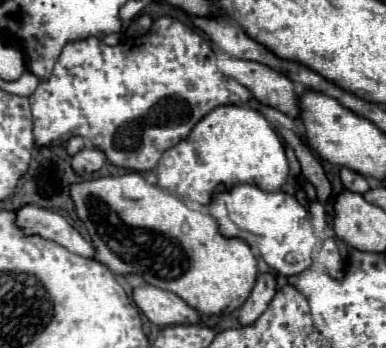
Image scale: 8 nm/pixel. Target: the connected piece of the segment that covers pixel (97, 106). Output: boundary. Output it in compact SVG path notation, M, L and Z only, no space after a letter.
M162 16L154 22L146 38L138 38L130 50L122 44L108 46L98 38L66 44L50 78L46 78L30 96L34 118L32 132L36 146L60 146L70 136L88 138L92 146L108 156L108 162L132 172L146 172L158 164L164 150L184 140L196 122L210 110L227 104L245 104L250 98L251 93L246 87L218 72L214 52L200 34L178 18Z

